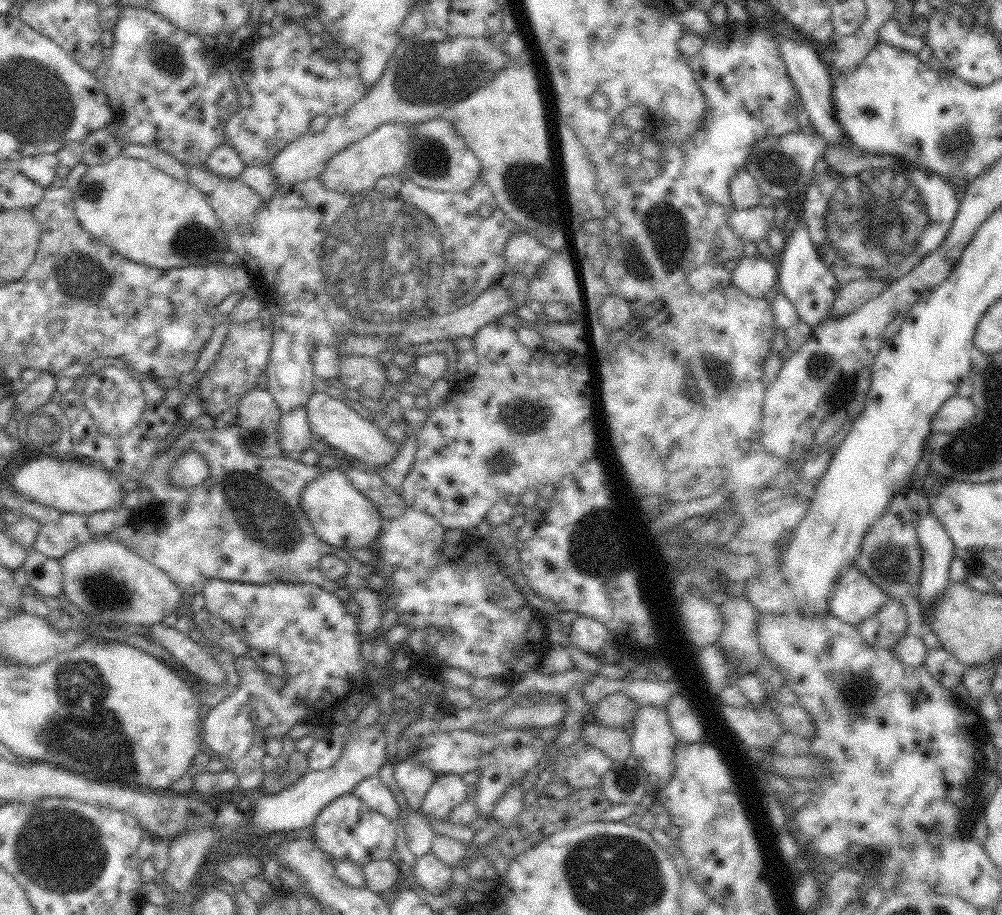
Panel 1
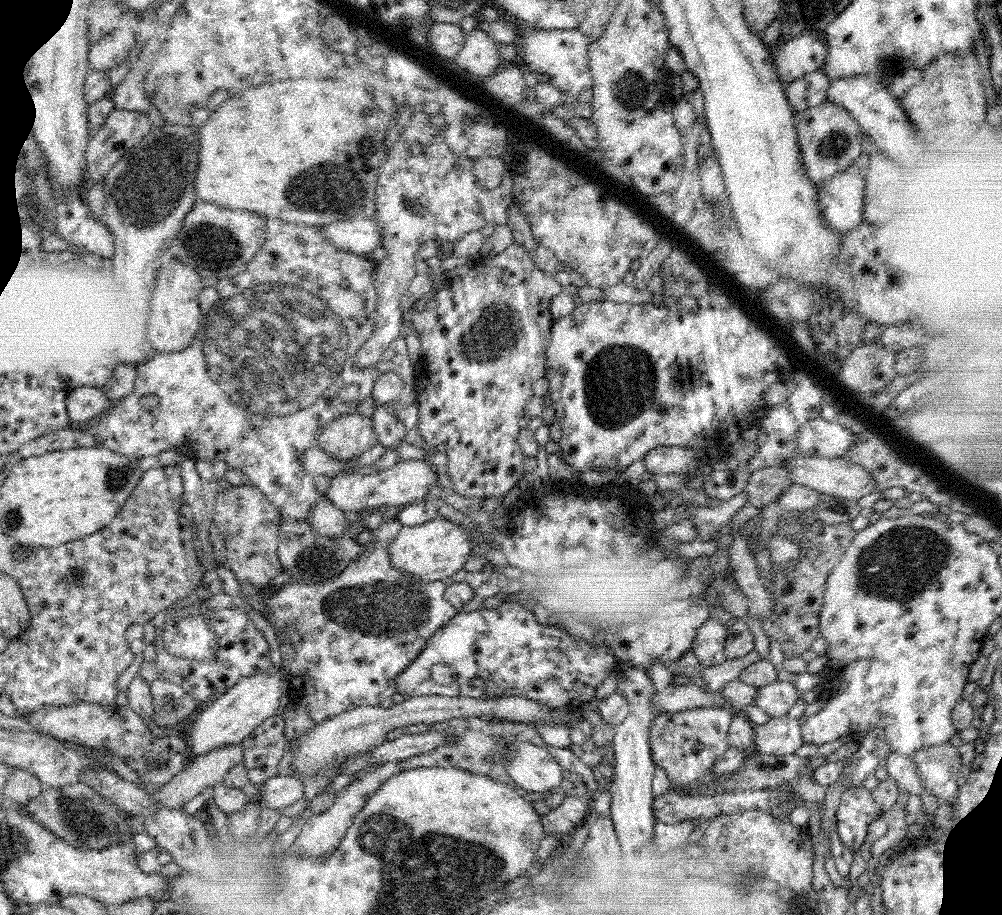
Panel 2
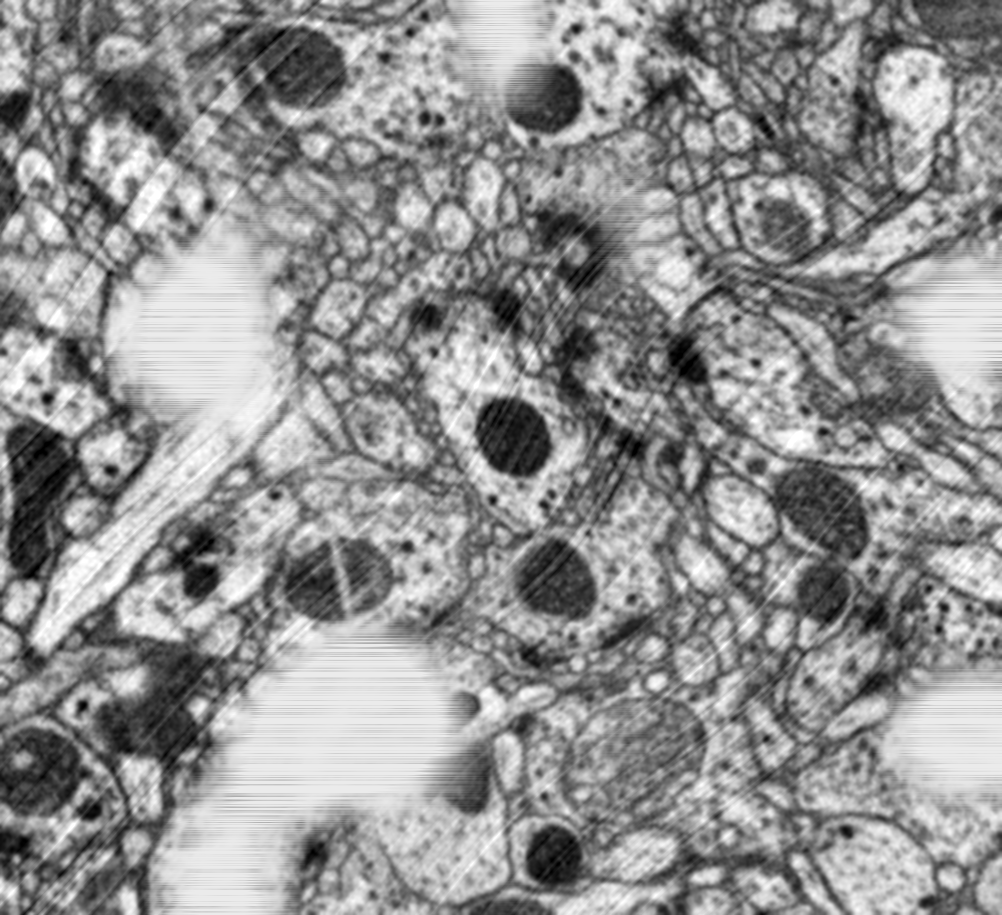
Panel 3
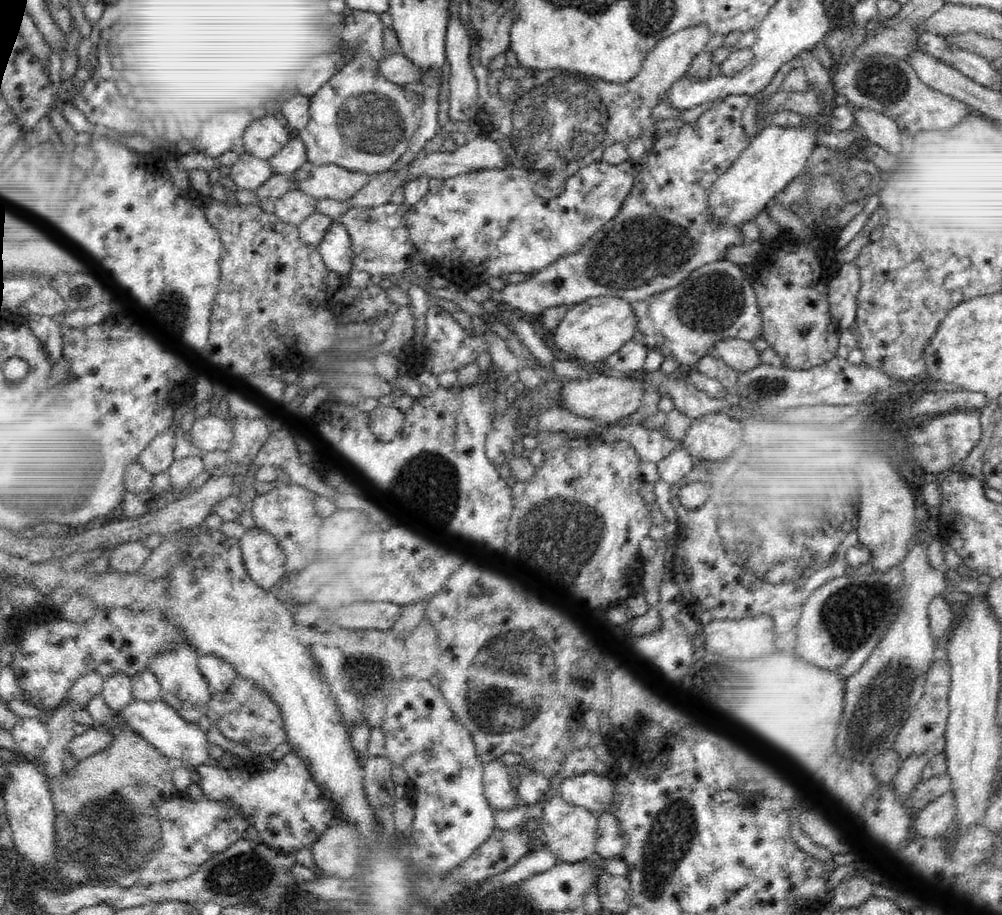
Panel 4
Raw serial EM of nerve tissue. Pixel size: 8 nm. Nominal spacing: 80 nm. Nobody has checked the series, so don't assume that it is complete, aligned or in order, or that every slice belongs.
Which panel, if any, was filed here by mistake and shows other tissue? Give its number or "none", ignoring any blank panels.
none

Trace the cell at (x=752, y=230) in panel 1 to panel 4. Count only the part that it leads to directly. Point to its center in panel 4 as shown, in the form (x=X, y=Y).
(x=571, y=832)

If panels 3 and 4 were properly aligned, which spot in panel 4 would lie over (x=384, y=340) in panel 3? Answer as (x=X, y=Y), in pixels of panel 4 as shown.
(x=310, y=524)

